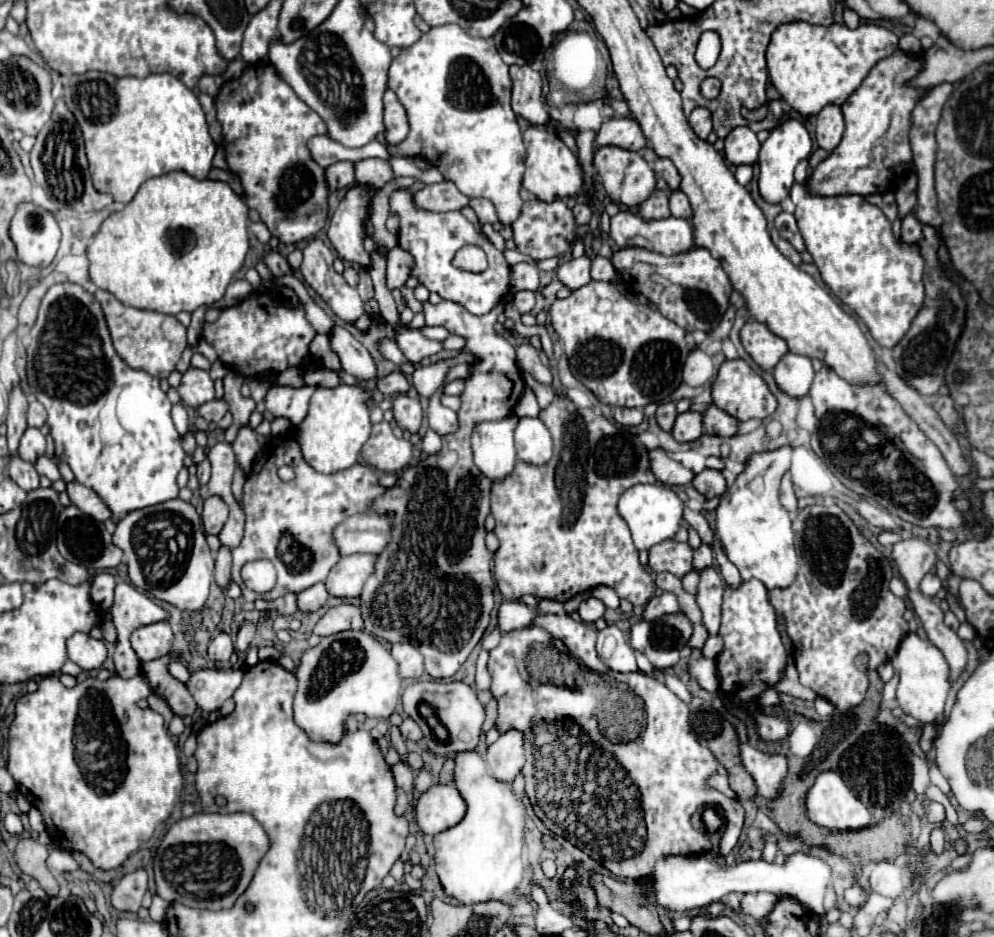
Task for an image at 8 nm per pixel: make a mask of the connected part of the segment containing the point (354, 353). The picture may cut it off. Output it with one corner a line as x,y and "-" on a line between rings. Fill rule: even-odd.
340,325
334,327
334,331
330,335
330,343
332,343
332,349
338,353
346,373
354,375
358,381
370,381
370,379
378,377
372,355
344,327
340,327

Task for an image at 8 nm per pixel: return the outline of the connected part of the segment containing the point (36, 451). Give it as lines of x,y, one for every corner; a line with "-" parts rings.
28,427
20,439
18,455
28,463
36,463
36,459
42,457
44,451
46,451
46,437
40,433
40,429

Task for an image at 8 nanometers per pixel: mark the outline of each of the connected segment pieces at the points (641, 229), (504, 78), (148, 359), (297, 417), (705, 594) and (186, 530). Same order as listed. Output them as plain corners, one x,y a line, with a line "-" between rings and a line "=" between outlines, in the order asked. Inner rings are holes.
620,211
618,215
612,217
610,237
616,241
618,247
642,247
660,255
676,255
694,247
694,229
688,219
668,217
668,219
646,221
634,211
=
458,25
432,27
412,47
402,49
388,71
388,87
396,91
400,103
408,111
410,133
398,145
388,145
392,157
422,157
452,181
466,197
488,199
498,213
502,225
514,223
522,213
520,185
524,175
526,149
516,115
510,107
508,65
488,39
470,37
=
102,289
96,291
96,299
104,309
114,349
118,351
118,355
134,369
144,369
154,377
168,377
174,371
176,363
180,361
184,347
188,345
186,327
172,315
126,307
116,297
112,297
112,293
=
274,385
270,387
264,403
274,417
286,417
290,419
292,425
298,425
308,413
308,401
312,393
314,393
314,387
308,387
308,385
304,385
302,389
=
704,567
704,569
698,569
696,573
700,577
696,603
702,611
702,625
710,635
716,635
720,627
720,601
722,601
722,591
726,583
716,571
716,567
=
172,499
172,501
164,501
160,505
136,509
132,513
128,513
124,519
120,519
116,525
116,531
112,535
112,541
116,547
120,547
124,551
124,561
128,565
130,581
136,587
144,589
146,593
150,593
152,597
174,605
176,609
182,609
182,611
202,609
206,599
208,599
208,591
210,591
210,583
212,583
212,575
214,575
214,557
212,557
212,551
204,539
206,561
194,561
196,559
194,551
198,549
198,527
200,527
200,523
202,521
200,521
200,515
196,513
196,509
190,503
180,501
180,499

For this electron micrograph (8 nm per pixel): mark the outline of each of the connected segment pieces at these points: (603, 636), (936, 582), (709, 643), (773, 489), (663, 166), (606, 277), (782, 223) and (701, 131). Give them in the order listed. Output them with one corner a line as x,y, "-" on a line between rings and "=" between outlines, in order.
608,625
606,629
598,631
598,643
596,643
598,657
606,667
618,673
630,673
638,671
634,653
630,645
624,641
624,633
616,625
=
928,573
922,583
920,583
920,591
926,595
926,597
934,597
938,591
942,589
942,581
934,575
934,573
=
718,635
716,637
708,637
706,643
704,643
704,647
702,647
702,655
714,659
720,653
720,645
722,645
722,641
720,641
=
780,447
772,453
752,453
746,469
726,489
716,509
716,535
724,545
724,553
738,567
744,581
756,577
768,589
788,587
798,571
790,515
778,501
780,479
790,469
790,455
790,447
=
656,159
656,163
654,163
654,173
656,173
658,177
662,177
662,179
668,183
670,189
678,189
678,185
680,185
680,175
678,175
678,171
676,171
676,167
674,167
674,163
672,163
670,159
=
600,255
592,257
592,273
590,273
590,275
592,275
594,281
612,281
612,279
620,279
618,273
616,273
616,269
612,267
610,259
600,257
=
782,211
782,213
776,217
774,225
776,225
776,229
778,229
780,237
782,237
782,239
786,239
786,241
790,241
790,243
794,245
794,249
796,249
796,251
800,251
800,253
802,253
802,251
806,249
804,239
802,239
802,235
800,235
800,229
798,229
796,219
794,219
794,215
792,215
792,213
784,213
784,211
=
696,107
696,109
690,113
690,117
688,117
692,131
694,131
702,141
706,141
708,135
710,135
710,131
712,131
712,119
710,119
710,115
712,115
712,113
710,113
708,109

